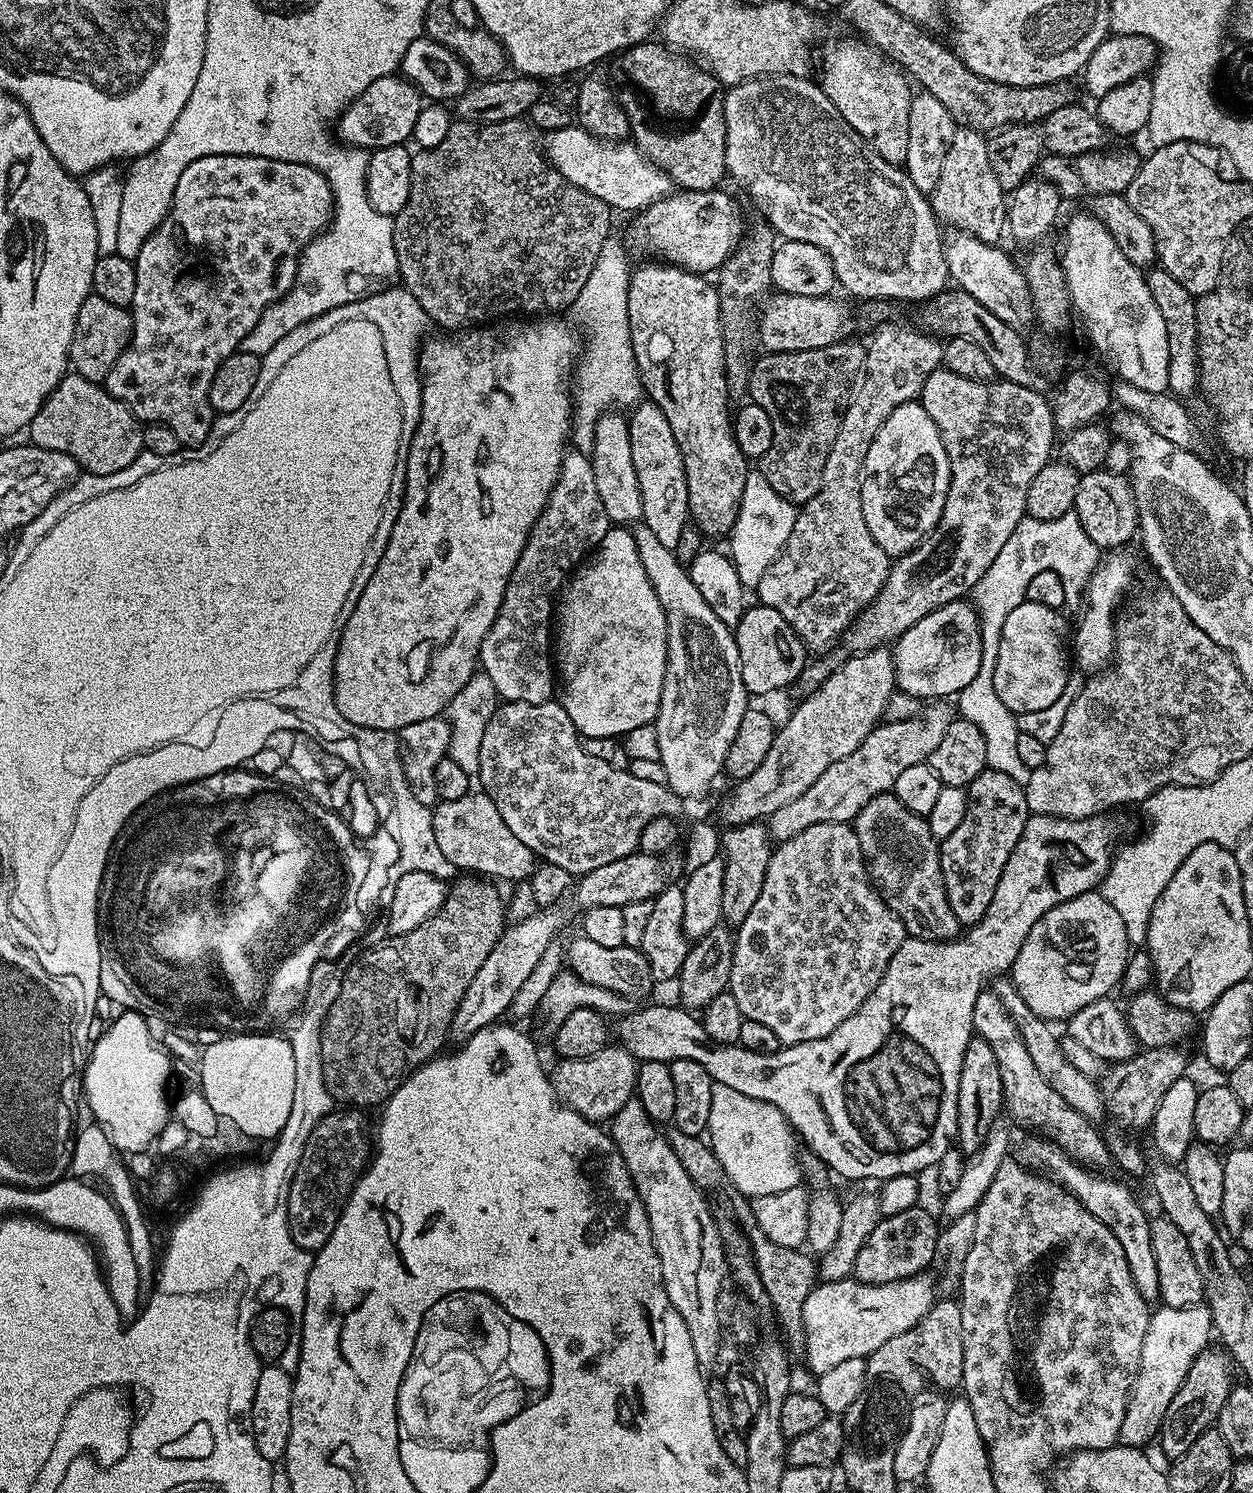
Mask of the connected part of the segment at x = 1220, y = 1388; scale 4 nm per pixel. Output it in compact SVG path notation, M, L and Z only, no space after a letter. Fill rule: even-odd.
M1215 1347L1205 1348L1204 1352L1198 1354L1198 1358L1194 1358L1194 1364L1187 1371L1182 1386L1178 1386L1178 1394L1174 1394L1164 1415L1164 1421L1160 1423L1158 1443L1160 1442L1161 1450L1168 1455L1169 1461L1177 1460L1179 1456L1186 1454L1186 1450L1194 1446L1197 1438L1215 1425L1219 1411L1226 1404L1227 1396L1234 1387L1233 1361L1227 1351Z

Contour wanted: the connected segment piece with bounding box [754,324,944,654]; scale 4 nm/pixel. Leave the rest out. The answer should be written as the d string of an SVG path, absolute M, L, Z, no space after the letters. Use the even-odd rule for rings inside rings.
M884 324L873 334L872 341L867 341L864 371L848 400L842 426L838 426L838 438L834 438L834 446L830 446L822 486L818 494L814 494L814 498L810 498L797 511L794 530L790 530L786 546L782 546L778 558L770 562L766 574L762 574L754 589L755 595L760 595L759 603L778 610L778 614L790 622L800 641L812 654L824 654L835 640L837 643L843 637L852 621L882 590L888 577L890 557L884 553L882 546L878 546L878 542L874 542L874 534L870 534L866 517L862 514L860 480L864 477L866 450L870 450L870 442L874 442L882 422L886 422L886 418L890 418L894 410L903 404L913 403L919 397L922 386L926 386L926 378L930 378L934 369L941 367L944 344L935 335L917 328L911 328L908 324Z

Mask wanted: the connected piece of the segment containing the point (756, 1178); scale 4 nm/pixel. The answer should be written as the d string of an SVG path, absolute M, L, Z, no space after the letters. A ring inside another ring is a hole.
M713 1084L712 1089L714 1090L714 1102L710 1102L710 1122L708 1123L706 1136L710 1141L712 1152L716 1155L718 1162L724 1168L727 1183L732 1183L733 1186L736 1187L735 1191L740 1194L763 1194L765 1192L782 1194L782 1190L801 1187L802 1168L798 1163L798 1156L796 1160L796 1146L792 1142L792 1140L794 1141L794 1129L792 1125L788 1123L787 1118L782 1114L782 1110L778 1110L778 1106L774 1106L770 1102L758 1102L758 1098L746 1098L746 1094L738 1094L738 1090L730 1090L730 1086Z

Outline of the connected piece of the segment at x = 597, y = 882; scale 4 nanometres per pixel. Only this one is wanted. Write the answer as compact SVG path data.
M637 850L629 856L618 858L606 866L598 866L598 870L590 870L585 876L579 877L575 885L576 904L580 910L587 910L594 906L624 908L630 902L652 900L662 889L673 887L681 879L684 871L684 858L679 851L673 850L664 853L663 856L655 856Z

